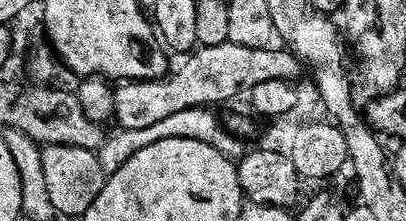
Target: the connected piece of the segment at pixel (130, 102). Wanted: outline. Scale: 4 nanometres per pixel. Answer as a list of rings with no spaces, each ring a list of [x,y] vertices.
[[[227,41],[218,46],[202,46],[184,59],[185,67],[176,74],[170,73],[164,80],[155,82],[126,82],[114,89],[113,117],[121,130],[155,128],[155,124],[175,116],[175,112],[217,108],[220,102],[233,102],[237,97],[267,84],[270,80],[293,82],[303,71],[302,63],[288,49],[243,48]]]

